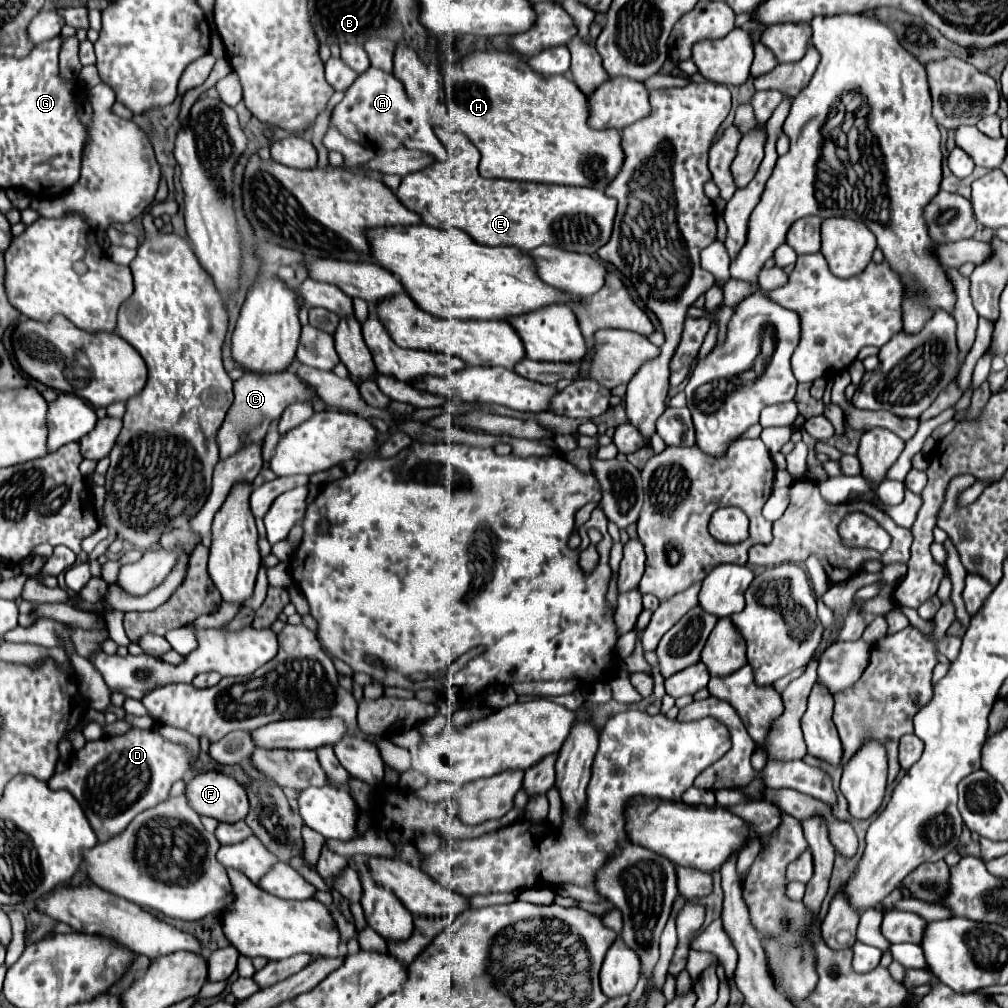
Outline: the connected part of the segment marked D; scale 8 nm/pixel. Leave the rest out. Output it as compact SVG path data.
M152 728L150 730L128 730L122 736L104 736L96 742L86 742L86 746L74 754L70 768L54 774L48 780L48 786L52 790L68 790L80 802L92 830L96 832L96 838L100 842L106 842L112 836L120 834L122 828L126 828L136 814L164 802L168 798L170 786L174 782L182 780L186 776L186 772L190 772L190 764L192 764L192 754L186 746L174 744L174 742L162 738Z

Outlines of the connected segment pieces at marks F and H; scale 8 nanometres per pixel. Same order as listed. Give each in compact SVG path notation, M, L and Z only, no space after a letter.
M222 772L196 774L190 782L186 782L184 794L194 812L198 812L200 816L216 818L218 822L238 822L244 820L244 816L248 814L248 798L244 788L232 776Z
M476 50L456 62L442 64L440 72L452 102L448 108L450 116L482 154L480 176L604 190L620 172L624 162L620 132L594 130L588 126L590 106L572 80L564 76L538 76L538 72L528 68L528 60L522 54L514 54L510 50Z

